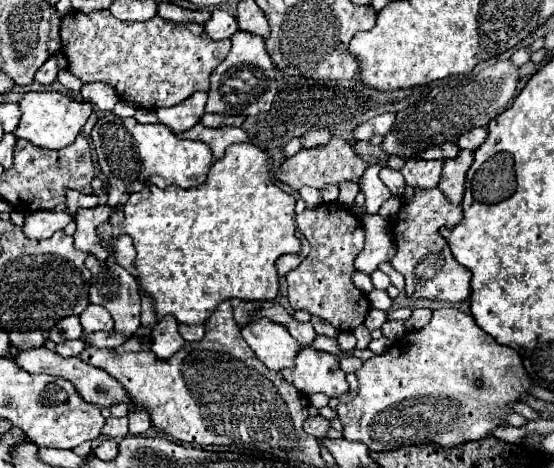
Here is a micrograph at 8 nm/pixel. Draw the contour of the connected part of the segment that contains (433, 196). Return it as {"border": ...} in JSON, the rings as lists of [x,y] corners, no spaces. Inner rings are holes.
{"border":[[[438,188],[414,190],[412,200],[402,202],[396,218],[392,220],[392,236],[398,250],[396,256],[390,260],[390,264],[406,278],[406,296],[410,296],[412,300],[424,298],[424,300],[440,300],[440,302],[456,304],[456,302],[464,302],[470,296],[470,272],[454,260],[450,246],[438,232],[444,224],[456,224],[460,218],[462,218],[462,208],[452,204],[446,196],[442,196]]]}

